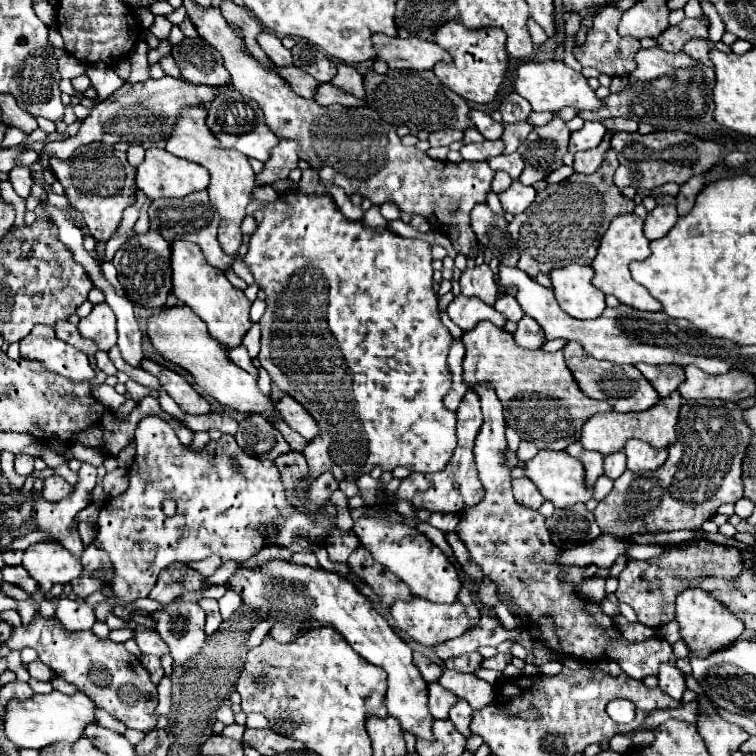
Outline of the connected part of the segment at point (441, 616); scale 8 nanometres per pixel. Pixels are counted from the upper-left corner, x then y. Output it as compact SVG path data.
M413 596L411 600L395 600L391 606L391 616L397 624L397 628L405 630L413 640L425 644L425 646L435 646L439 642L445 640L453 640L457 636L461 636L469 626L471 626L471 618L467 616L467 610L461 602L453 602L453 604L435 604L427 598L421 596Z

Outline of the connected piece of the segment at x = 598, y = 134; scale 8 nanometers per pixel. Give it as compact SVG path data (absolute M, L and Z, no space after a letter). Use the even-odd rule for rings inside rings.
M585 122L585 126L577 132L571 132L569 140L569 152L581 152L581 150L591 150L599 146L601 138L605 136L605 126L601 122Z

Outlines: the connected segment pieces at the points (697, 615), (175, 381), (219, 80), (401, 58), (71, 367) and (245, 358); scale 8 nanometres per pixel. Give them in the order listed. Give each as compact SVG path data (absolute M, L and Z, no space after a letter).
M689 588L677 596L675 620L681 626L683 640L689 644L691 650L699 652L699 656L709 654L711 650L717 650L719 646L731 644L743 632L743 622L731 610L727 610L725 604L721 604L719 600L715 600L709 592L701 588Z
M143 358L141 368L151 372L155 378L159 378L163 390L179 404L179 408L187 414L207 414L211 410L211 404L199 394L195 392L195 388L177 372L157 364L155 360Z
M183 38L181 44L173 46L171 56L179 66L183 80L207 86L225 86L231 80L219 62L219 54L215 54L203 38Z
M373 34L375 60L383 60L389 68L413 68L427 70L433 68L435 62L451 62L447 50L437 46L435 42L419 40L419 38L389 38L385 34Z
M33 326L33 330L21 340L21 356L41 360L51 372L75 382L93 380L95 376L87 356L71 344L59 340L51 326Z
M235 346L235 348L227 350L227 352L229 352L229 358L231 358L239 368L243 368L243 370L247 370L249 374L255 374L255 376L257 376L257 368L253 366L253 362L251 362L245 346Z

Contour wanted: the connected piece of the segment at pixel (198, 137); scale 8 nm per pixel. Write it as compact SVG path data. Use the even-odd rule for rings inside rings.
M191 106L187 110L183 110L183 114L179 116L177 124L175 124L175 132L171 134L171 138L167 140L167 150L171 154L175 154L177 158L185 158L191 162L197 162L201 166L205 166L211 174L211 182L207 186L211 204L217 208L219 216L221 216L221 224L219 224L219 244L223 248L225 254L229 256L237 256L239 244L243 240L243 232L241 232L241 222L245 218L245 208L251 200L253 188L257 186L255 182L255 172L247 160L247 156L235 152L235 150L223 150L217 148L217 142L211 138L211 130L207 130L205 124L207 112L201 106Z

